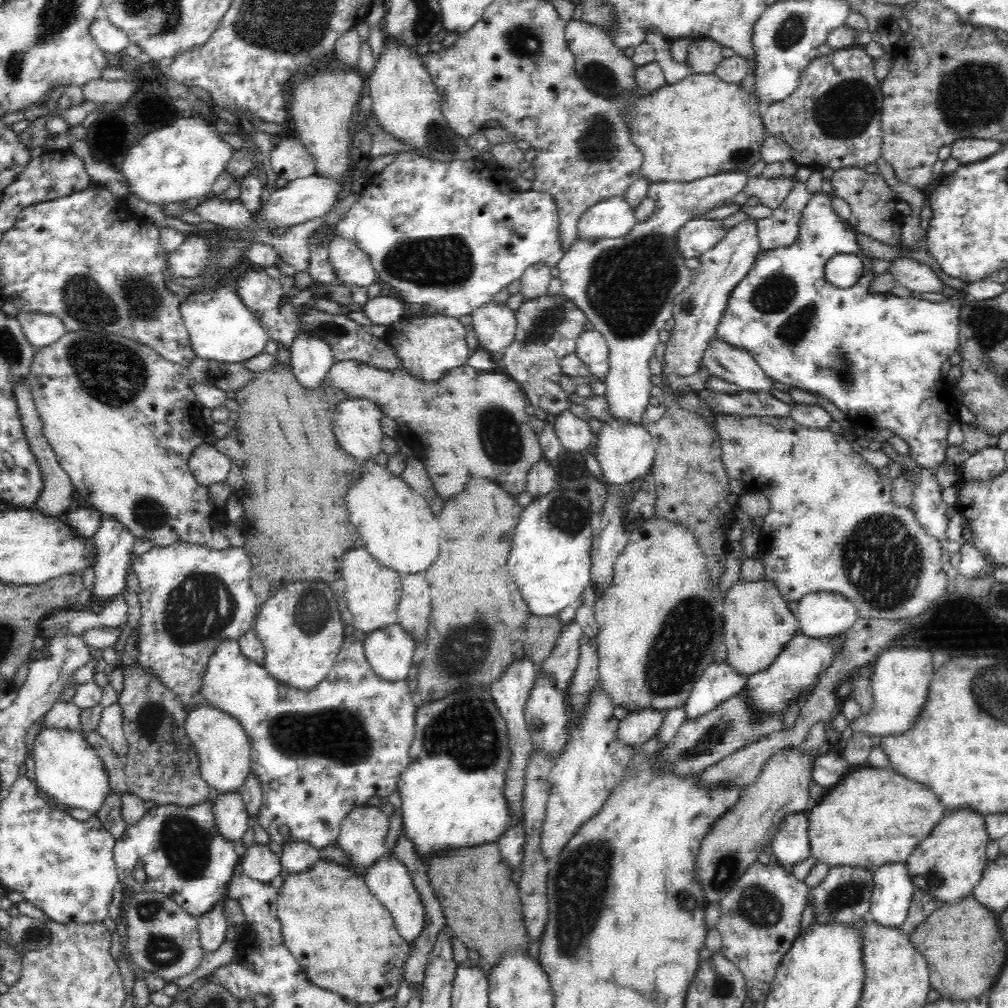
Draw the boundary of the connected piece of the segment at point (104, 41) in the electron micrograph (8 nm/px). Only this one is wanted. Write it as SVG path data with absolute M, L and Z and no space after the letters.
M101 6L96 12L95 22L91 24L91 33L103 53L118 54L130 44L128 35L108 20Z

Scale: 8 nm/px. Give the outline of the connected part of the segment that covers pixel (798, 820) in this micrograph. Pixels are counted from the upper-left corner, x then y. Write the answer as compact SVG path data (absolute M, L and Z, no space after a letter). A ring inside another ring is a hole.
M806 813L788 815L770 842L778 864L785 869L790 869L810 856L811 844L808 842L806 816Z

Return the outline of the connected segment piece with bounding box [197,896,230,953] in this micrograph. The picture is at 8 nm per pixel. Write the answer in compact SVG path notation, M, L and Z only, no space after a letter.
M226 896L222 902L216 903L206 915L201 915L197 919L200 946L206 953L218 950L220 945L226 941L226 928L229 924L223 910L227 899L230 899L229 896Z

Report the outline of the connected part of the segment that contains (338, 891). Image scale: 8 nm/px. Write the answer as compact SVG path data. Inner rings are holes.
M319 859L310 870L287 875L277 890L277 918L281 923L284 944L299 960L308 980L318 988L336 992L357 1006L372 1006L398 992L411 948L396 930L391 912L370 892L365 879L354 870L331 860Z

